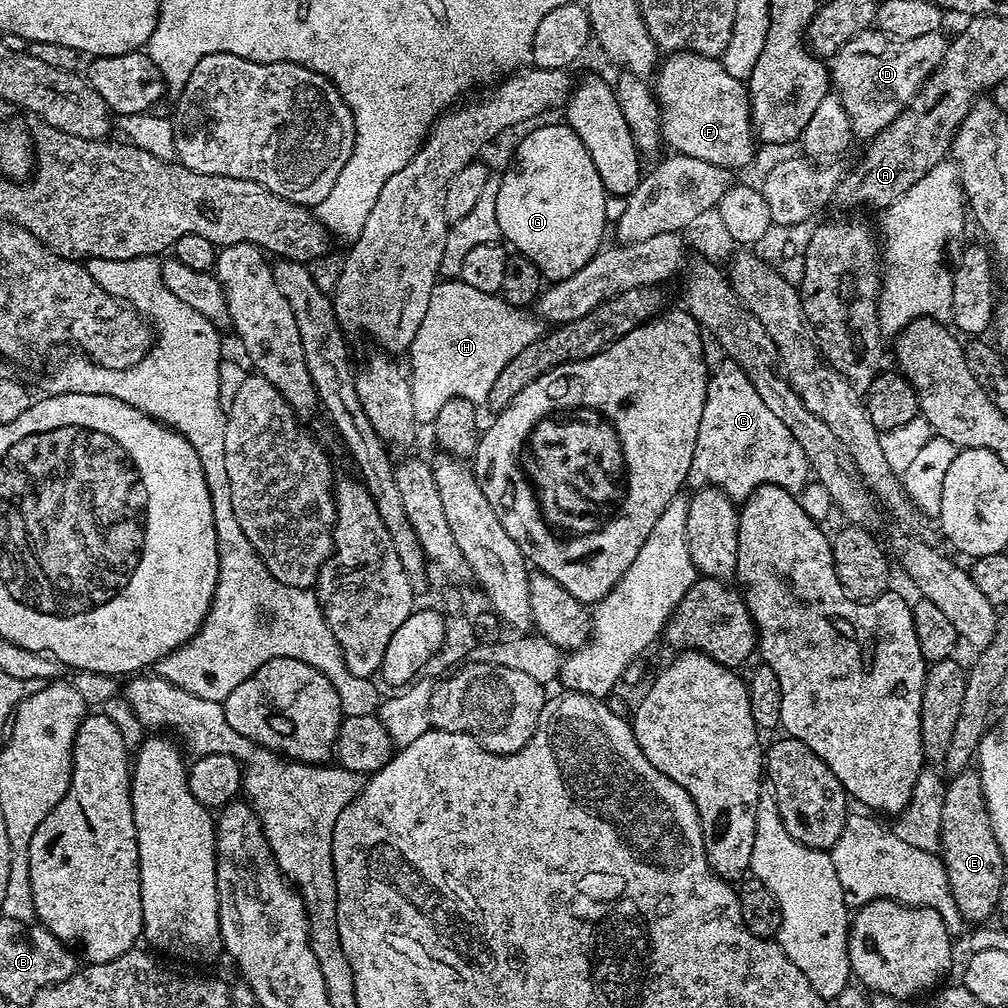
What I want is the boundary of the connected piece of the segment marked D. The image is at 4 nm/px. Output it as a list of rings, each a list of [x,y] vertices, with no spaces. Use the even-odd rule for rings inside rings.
[[[879,30],[850,38],[830,60],[830,84],[850,118],[853,137],[871,141],[916,97],[932,71],[944,60],[946,40],[940,32],[922,38],[896,40]]]

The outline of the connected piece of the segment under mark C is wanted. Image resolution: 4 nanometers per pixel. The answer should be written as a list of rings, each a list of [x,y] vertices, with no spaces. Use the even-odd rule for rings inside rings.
[[[729,359],[722,362],[709,377],[706,405],[685,480],[687,487],[693,491],[718,488],[740,502],[763,484],[778,485],[793,494],[802,492],[811,477],[802,446],[767,408],[739,364]]]

